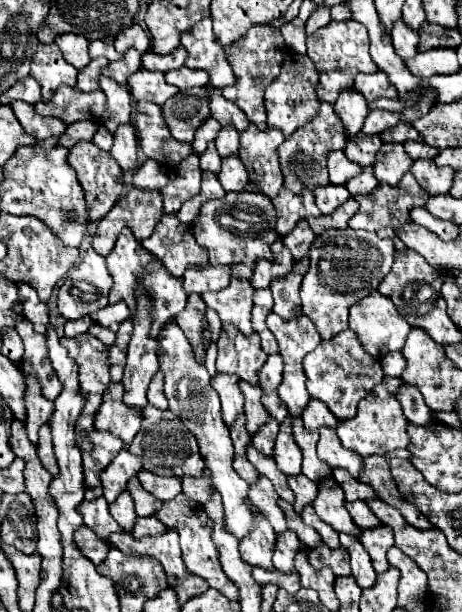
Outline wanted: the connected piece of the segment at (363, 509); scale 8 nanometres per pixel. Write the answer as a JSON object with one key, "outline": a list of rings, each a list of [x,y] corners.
{"outline":[[[357,500],[357,502],[347,502],[345,508],[349,510],[353,522],[361,528],[361,530],[369,530],[373,526],[381,526],[379,518],[369,510],[369,506],[363,502],[363,500]]]}

